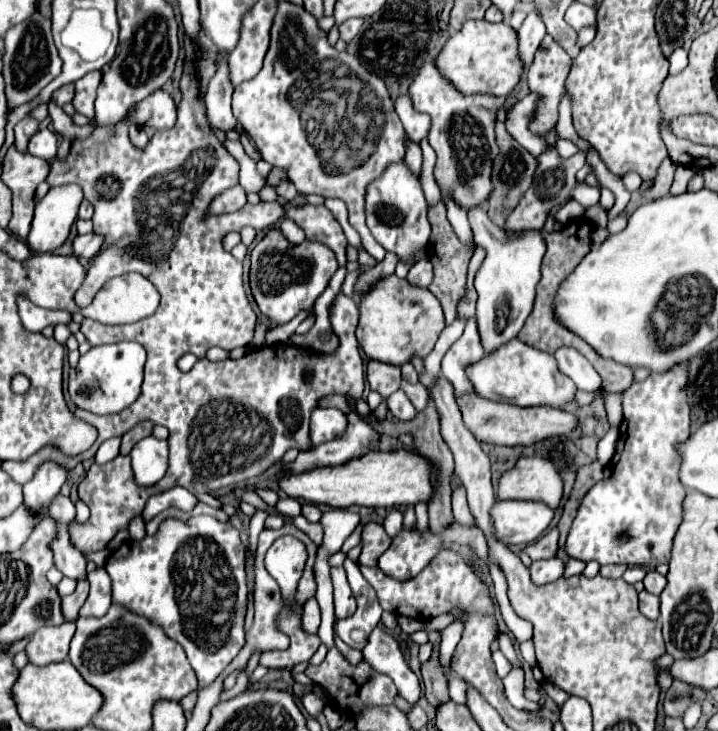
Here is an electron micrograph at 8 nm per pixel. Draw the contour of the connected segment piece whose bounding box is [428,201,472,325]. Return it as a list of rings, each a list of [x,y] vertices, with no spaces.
[[[440,201],[438,205],[434,205],[428,211],[428,221],[432,225],[432,239],[428,243],[428,259],[432,257],[432,265],[434,265],[434,281],[430,283],[430,291],[438,297],[438,301],[442,303],[444,309],[444,317],[446,317],[446,325],[450,325],[456,317],[456,303],[462,299],[464,295],[464,285],[466,285],[466,269],[468,269],[468,261],[472,257],[470,249],[464,247],[460,243],[460,239],[456,237],[452,225],[446,219],[446,205]]]

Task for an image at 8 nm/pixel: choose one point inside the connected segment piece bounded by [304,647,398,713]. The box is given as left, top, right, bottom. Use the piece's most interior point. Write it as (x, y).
(351, 687)

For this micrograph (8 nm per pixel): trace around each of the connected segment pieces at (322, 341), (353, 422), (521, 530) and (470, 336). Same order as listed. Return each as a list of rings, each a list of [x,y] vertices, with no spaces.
[[[340,267],[332,275],[328,287],[324,289],[324,293],[318,297],[318,301],[314,305],[316,323],[312,325],[312,329],[306,335],[292,335],[290,337],[292,345],[306,347],[306,349],[312,349],[312,351],[318,351],[318,353],[334,353],[336,351],[338,337],[332,333],[330,321],[328,321],[328,309],[330,309],[330,303],[334,301],[336,293],[340,291],[344,275],[346,275],[346,267]]]
[[[356,413],[348,415],[348,431],[340,439],[332,439],[328,443],[322,443],[320,447],[314,447],[310,451],[300,451],[298,459],[294,463],[284,463],[282,473],[288,471],[308,471],[322,465],[336,465],[344,463],[356,457],[362,457],[370,451],[378,451],[380,447],[380,435],[366,425]]]
[[[500,501],[492,507],[494,535],[506,545],[534,543],[548,529],[554,511],[544,503]]]
[[[470,317],[466,321],[462,337],[448,349],[448,353],[442,359],[442,373],[446,379],[452,381],[456,395],[462,395],[466,391],[474,391],[472,383],[468,381],[468,377],[464,373],[464,367],[468,363],[478,361],[482,355],[484,355],[484,347],[480,343],[476,317]]]

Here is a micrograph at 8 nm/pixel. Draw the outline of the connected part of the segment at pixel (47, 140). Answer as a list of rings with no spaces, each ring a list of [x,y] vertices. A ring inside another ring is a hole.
[[[40,127],[28,141],[28,153],[34,157],[42,157],[46,161],[50,161],[52,155],[56,157],[56,149],[58,149],[58,137],[48,127]]]

